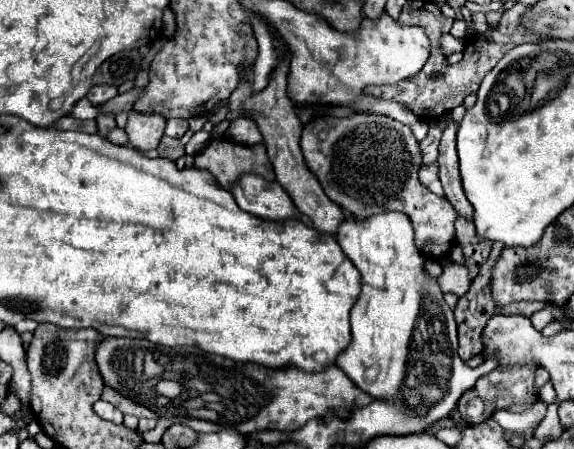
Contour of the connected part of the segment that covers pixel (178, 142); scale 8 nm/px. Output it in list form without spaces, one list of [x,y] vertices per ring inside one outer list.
[[[189,129],[182,138],[170,138],[170,136],[164,136],[160,140],[160,146],[158,146],[158,154],[160,158],[168,158],[168,160],[176,160],[180,156],[184,156],[184,146],[188,142],[188,138],[193,135],[193,132]]]

